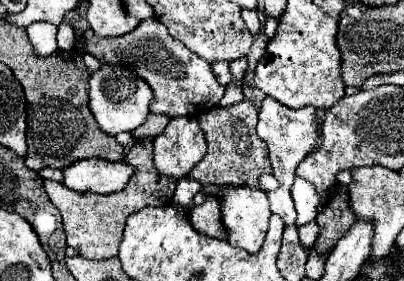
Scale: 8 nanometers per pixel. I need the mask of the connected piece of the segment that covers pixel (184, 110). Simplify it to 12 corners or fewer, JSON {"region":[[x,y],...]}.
{"region":[[156,18],[86,36],[102,64],[150,82],[150,112],[200,116],[224,96],[206,60]]}

